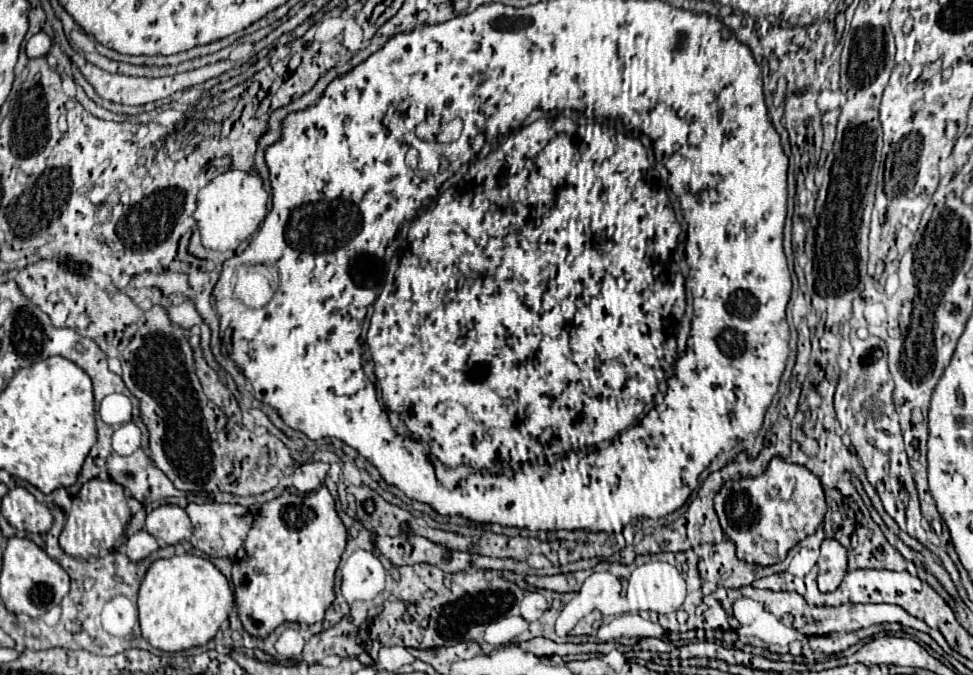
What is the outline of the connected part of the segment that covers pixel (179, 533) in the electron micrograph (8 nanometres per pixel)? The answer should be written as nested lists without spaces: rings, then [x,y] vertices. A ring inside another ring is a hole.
[[[161,505],[147,515],[147,531],[163,545],[175,545],[191,539],[191,521],[183,507]]]

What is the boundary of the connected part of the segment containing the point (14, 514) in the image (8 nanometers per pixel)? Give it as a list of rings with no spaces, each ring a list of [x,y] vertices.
[[[15,487],[3,497],[1,513],[13,527],[29,533],[47,533],[53,525],[53,515],[47,505],[39,503],[23,487]]]

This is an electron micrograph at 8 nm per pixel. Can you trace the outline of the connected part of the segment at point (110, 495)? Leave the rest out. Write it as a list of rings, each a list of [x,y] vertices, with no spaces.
[[[91,479],[73,497],[73,505],[67,513],[67,523],[59,535],[59,545],[67,555],[87,559],[89,555],[97,555],[101,549],[111,549],[117,537],[123,535],[129,517],[131,511],[127,505],[125,489],[115,481]]]

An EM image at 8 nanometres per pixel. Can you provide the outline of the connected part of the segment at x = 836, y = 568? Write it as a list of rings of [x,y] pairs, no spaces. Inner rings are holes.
[[[825,539],[821,543],[819,555],[819,589],[821,591],[835,591],[847,573],[847,549],[839,545],[835,539]]]

